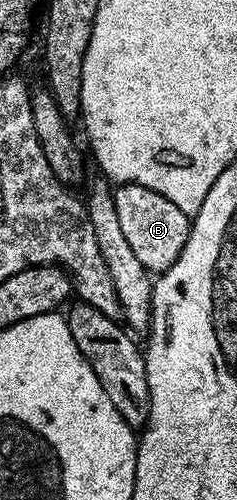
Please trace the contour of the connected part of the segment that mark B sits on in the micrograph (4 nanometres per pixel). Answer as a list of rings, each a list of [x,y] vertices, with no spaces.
[[[134,183],[118,184],[114,188],[113,200],[122,234],[126,237],[127,245],[133,250],[139,263],[155,275],[170,268],[182,252],[183,245],[186,244],[192,227],[190,216],[183,213],[162,194]]]

